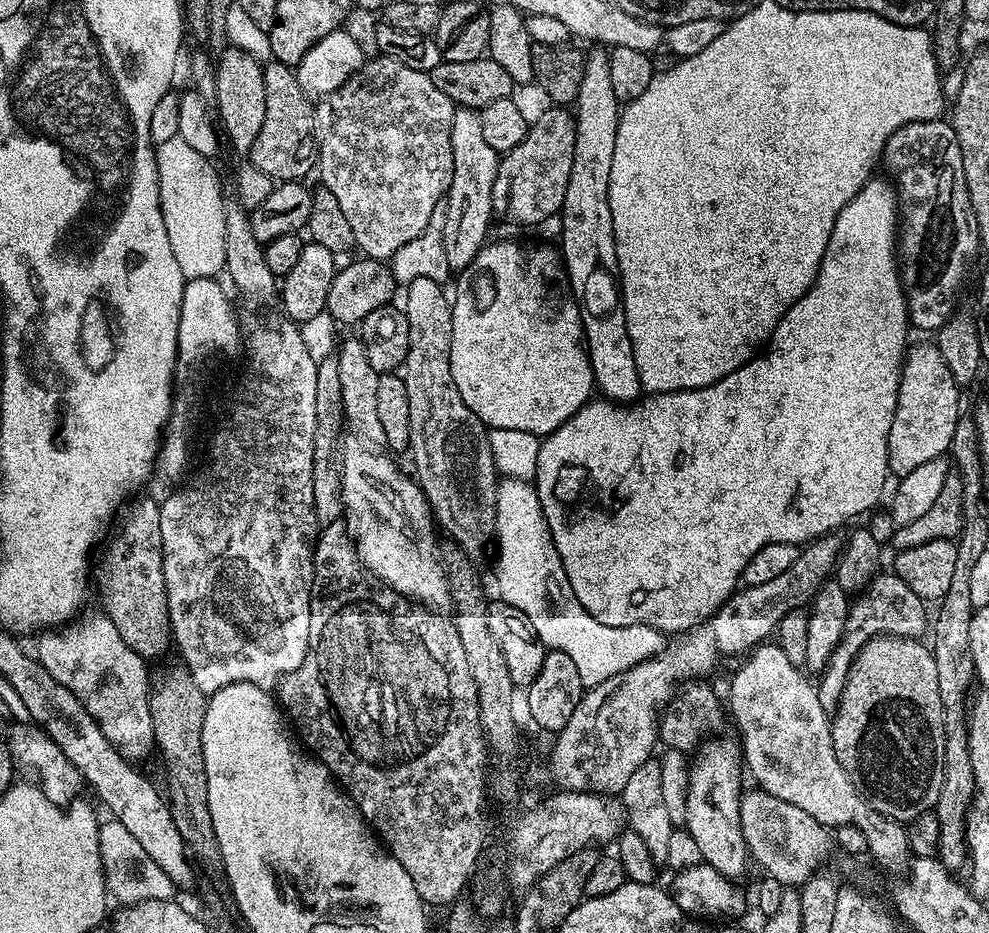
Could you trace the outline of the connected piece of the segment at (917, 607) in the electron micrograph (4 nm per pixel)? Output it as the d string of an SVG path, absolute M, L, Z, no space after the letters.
M885 574L877 575L876 579L872 581L871 584L868 585L867 588L864 589L863 592L859 593L851 601L850 607L848 609L848 619L846 621L846 648L848 644L848 648L850 650L849 653L855 654L860 651L861 648L864 647L865 644L868 643L869 640L875 640L878 636L910 636L913 638L920 638L923 637L923 632L927 630L929 631L930 628L930 612L928 616L928 612L926 609L925 601L920 600L918 598L918 594L914 594L914 590L910 590L910 586L906 586L906 582L902 582L902 578L900 576L897 576L895 574L889 574L889 576L884 576Z

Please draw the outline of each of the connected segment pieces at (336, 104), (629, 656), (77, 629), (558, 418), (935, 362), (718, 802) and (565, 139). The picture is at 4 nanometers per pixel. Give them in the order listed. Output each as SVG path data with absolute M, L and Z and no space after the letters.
M373 55L367 62L360 65L359 70L346 80L341 88L333 88L328 95L323 97L315 105L316 109L316 131L318 133L318 172L320 168L319 183L330 194L334 194L334 199L338 201L338 206L342 206L342 214L346 214L346 222L350 222L350 230L356 239L355 247L361 248L365 257L373 260L387 261L406 242L418 238L423 232L429 231L432 215L437 215L442 201L447 197L448 187L452 181L452 171L454 170L454 158L450 150L450 122L454 118L457 105L453 104L438 86L434 86L431 75L427 72L410 70L410 66L402 66L402 62L394 62L394 58L389 56Z
M576 608L568 612L568 628L572 628L572 632L560 632L556 640L568 648L568 654L574 666L578 666L578 674L586 686L601 684L642 662L655 660L670 644L669 637L657 628L645 624L602 626L602 622L595 620L584 608L581 612L576 612Z
M106 614L99 615L81 624L72 622L59 630L45 631L34 652L40 665L83 702L124 759L141 762L151 754L152 748L154 752L156 744L148 701L150 668L144 657L126 644L112 619Z
M500 240L497 244L493 242L485 243L484 247L480 249L474 259L470 262L470 266L466 266L463 272L459 273L458 279L460 280L456 284L456 296L454 292L454 299L451 301L452 305L452 333L450 334L450 374L454 378L454 386L458 386L458 394L462 394L462 402L466 402L466 406L470 406L470 410L473 414L481 420L489 429L501 428L502 430L522 430L523 432L529 432L535 436L541 438L549 436L554 430L558 430L558 426L562 426L570 417L575 414L582 405L588 403L594 396L594 381L592 378L592 365L588 362L588 350L582 343L584 340L584 323L580 317L580 307L577 306L575 299L566 291L568 288L568 277L564 270L561 257L557 255L555 251L552 252L548 248L536 248L532 253L527 256L518 245L512 240Z
M935 343L915 344L907 349L904 369L900 371L898 402L888 439L888 467L897 477L909 476L918 466L944 456L951 449L954 430L962 415L961 385L954 382L950 366L946 366Z
M708 738L699 745L695 753L696 760L694 756L688 770L688 802L685 815L690 824L688 831L694 842L698 842L698 853L703 863L718 869L726 877L739 878L748 868L750 855L747 842L743 838L743 826L740 824L742 748L733 740Z
M560 106L531 121L528 133L510 151L500 156L498 174L494 178L493 197L520 196L520 216L532 224L540 224L559 213L566 198L566 182L574 162L576 121L571 111Z

